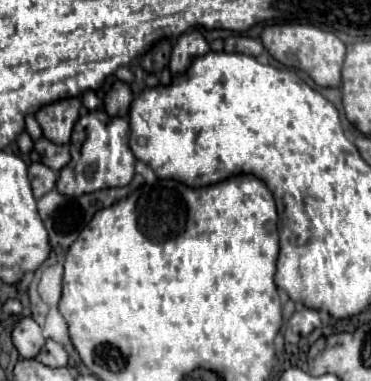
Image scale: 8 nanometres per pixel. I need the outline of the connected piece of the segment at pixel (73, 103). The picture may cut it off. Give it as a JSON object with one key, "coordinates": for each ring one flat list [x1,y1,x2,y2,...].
{"coordinates":[[67,97,53,101,49,105,43,105,35,119,39,121,43,135,53,143,69,143,73,123,79,119,79,107,81,101,77,97]]}

